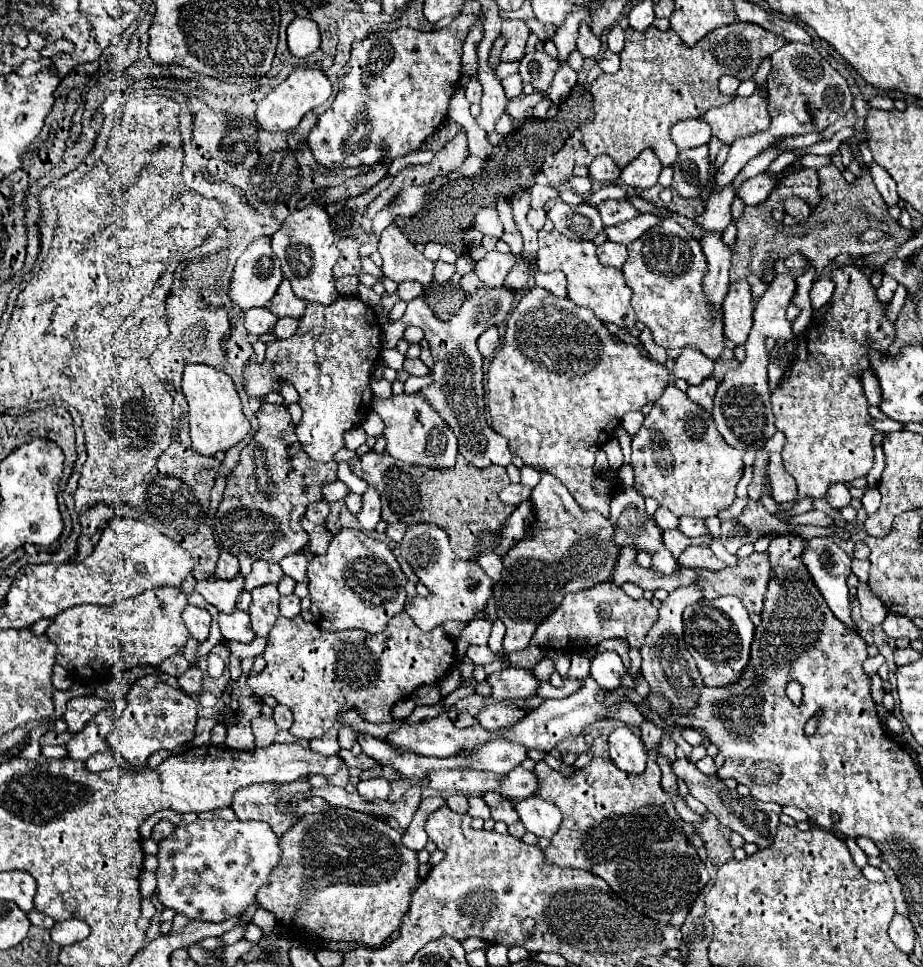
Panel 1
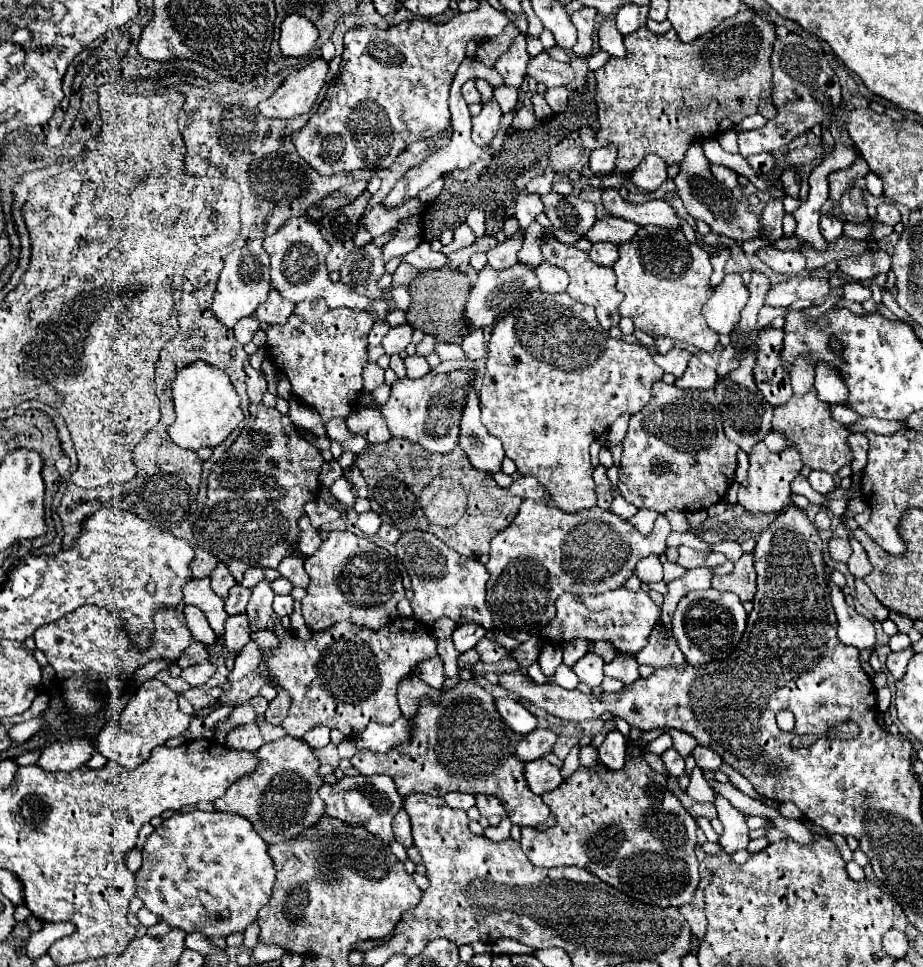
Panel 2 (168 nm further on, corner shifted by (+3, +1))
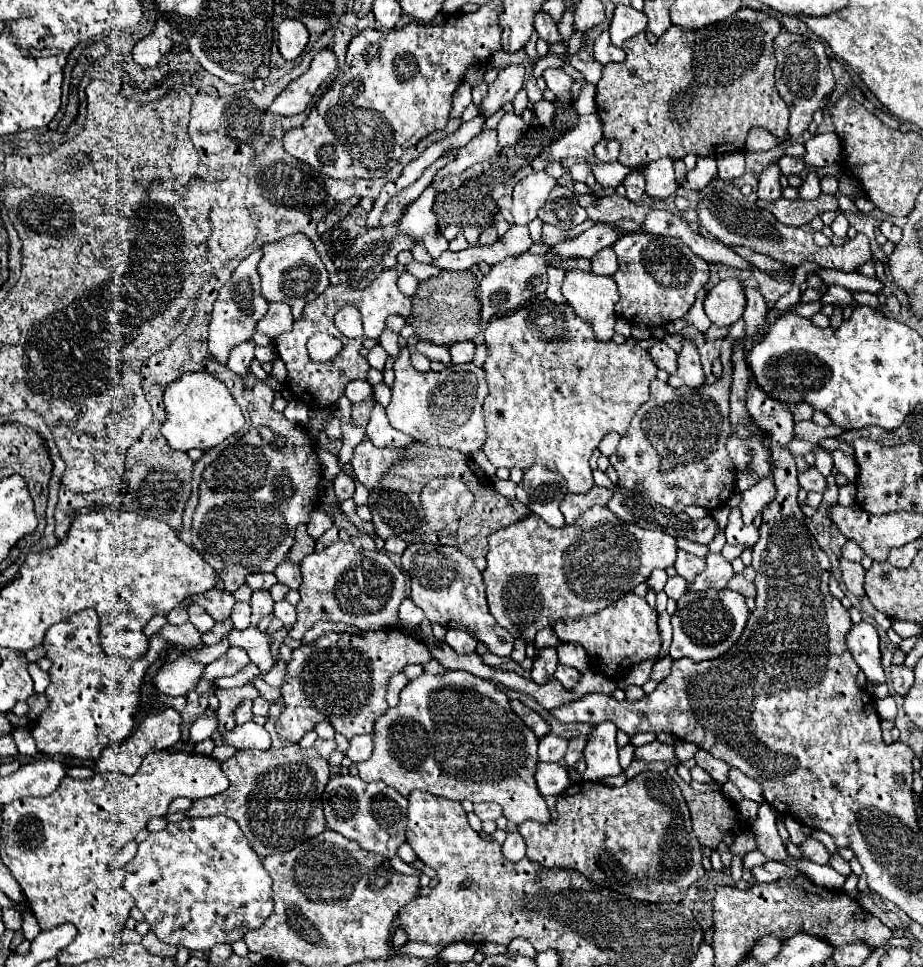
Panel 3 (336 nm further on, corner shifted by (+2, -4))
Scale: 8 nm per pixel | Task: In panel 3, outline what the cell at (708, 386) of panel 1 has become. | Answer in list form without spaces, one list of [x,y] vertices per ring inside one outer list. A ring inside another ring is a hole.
[[[685,337],[681,339],[681,351],[677,353],[677,371],[673,375],[669,375],[669,385],[673,387],[699,387],[705,379],[703,369],[701,369],[701,361],[699,361],[699,351],[693,343],[693,339]]]

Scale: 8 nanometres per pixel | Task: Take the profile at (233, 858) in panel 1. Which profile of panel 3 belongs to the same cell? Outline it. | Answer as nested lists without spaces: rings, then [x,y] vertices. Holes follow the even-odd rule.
[[[223,815],[183,819],[169,823],[163,831],[151,833],[133,861],[125,865],[125,891],[135,899],[137,909],[145,915],[151,931],[169,945],[185,947],[189,951],[209,951],[219,943],[235,943],[255,927],[259,927],[273,913],[271,877],[261,865],[261,859],[249,847],[239,825]]]

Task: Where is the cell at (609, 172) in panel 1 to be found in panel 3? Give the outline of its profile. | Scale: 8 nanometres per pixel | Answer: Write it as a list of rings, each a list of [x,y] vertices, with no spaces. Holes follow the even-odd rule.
[[[601,139],[601,141],[595,145],[595,157],[597,157],[599,161],[605,161],[605,163],[617,161],[617,157],[619,157],[619,145],[617,145],[617,141]]]

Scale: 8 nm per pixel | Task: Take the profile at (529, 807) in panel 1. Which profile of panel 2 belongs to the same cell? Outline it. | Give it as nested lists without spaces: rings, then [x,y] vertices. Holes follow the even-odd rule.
[[[460,680],[460,684],[454,690],[442,694],[442,700],[438,706],[432,706],[428,700],[422,702],[418,714],[414,716],[412,740],[406,746],[398,746],[386,754],[358,750],[350,762],[364,776],[372,776],[372,774],[390,776],[402,796],[408,796],[414,792],[426,792],[426,794],[436,794],[436,796],[442,796],[446,792],[492,794],[504,804],[512,824],[516,824],[520,828],[524,828],[524,826],[538,828],[540,824],[546,822],[546,818],[550,816],[550,810],[546,808],[544,800],[528,788],[528,784],[524,780],[524,774],[522,774],[524,762],[520,762],[514,756],[514,746],[518,744],[520,738],[522,736],[514,734],[500,720],[500,716],[494,708],[494,698],[480,684],[476,684],[474,680],[470,680],[470,682]]]

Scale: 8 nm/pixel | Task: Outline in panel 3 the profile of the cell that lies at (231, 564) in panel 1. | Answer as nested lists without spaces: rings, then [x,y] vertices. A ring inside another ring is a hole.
[[[211,589],[207,593],[201,595],[193,595],[189,598],[190,604],[197,603],[201,607],[207,609],[207,613],[215,619],[215,621],[225,621],[231,615],[231,609],[235,605],[235,599],[229,591],[219,591],[219,589]]]

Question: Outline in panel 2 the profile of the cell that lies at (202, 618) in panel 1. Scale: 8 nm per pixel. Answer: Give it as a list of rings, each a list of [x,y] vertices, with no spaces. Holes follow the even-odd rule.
[[[184,606],[184,616],[186,616],[186,624],[188,624],[194,640],[198,640],[202,644],[214,644],[216,642],[216,634],[208,626],[208,620],[206,620],[204,612],[200,612],[200,608]]]

